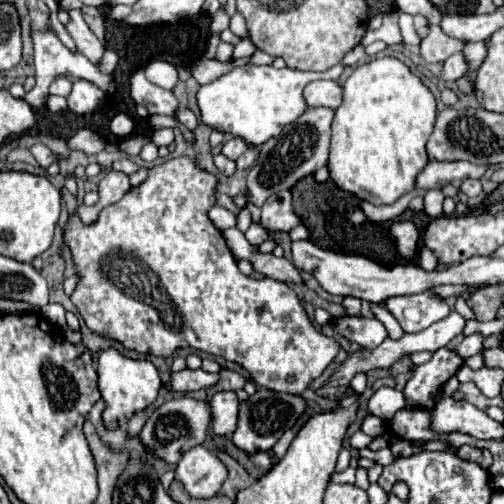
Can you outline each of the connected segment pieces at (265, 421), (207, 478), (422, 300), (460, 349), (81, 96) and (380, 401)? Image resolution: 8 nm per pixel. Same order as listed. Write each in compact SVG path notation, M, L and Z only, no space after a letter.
M257 390L249 400L239 404L239 420L237 420L237 430L233 432L231 440L237 448L253 454L253 452L263 452L271 450L277 438L287 430L293 428L297 418L305 412L305 400L301 396L291 396L291 394L279 394L279 392L269 392L269 390Z
M195 446L183 452L175 468L175 478L183 482L185 490L193 498L211 498L219 494L225 476L227 468L205 446Z
M433 292L389 298L385 302L385 310L389 310L409 334L429 328L433 322L443 320L451 312L447 300Z
M475 332L475 334L471 334L471 336L465 336L463 342L455 348L455 352L457 352L463 360L469 358L469 356L475 356L475 354L479 354L479 352L483 350L483 340L485 340L485 336L479 334L479 332Z
M77 80L73 84L73 92L67 98L69 110L75 114L93 112L103 100L105 100L105 92L101 92L101 88L97 88L89 80Z
M379 388L369 400L369 412L373 416L379 416L383 422L389 422L393 414L403 408L407 408L403 392L395 388Z

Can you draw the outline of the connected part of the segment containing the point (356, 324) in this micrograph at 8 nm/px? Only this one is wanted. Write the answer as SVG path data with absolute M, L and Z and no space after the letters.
M333 316L331 326L337 334L345 336L351 342L357 342L361 348L377 348L385 338L387 330L375 318L361 318L361 316Z

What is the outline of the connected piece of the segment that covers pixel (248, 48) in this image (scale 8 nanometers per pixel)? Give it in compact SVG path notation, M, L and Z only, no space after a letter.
M245 38L245 40L241 40L241 42L235 46L235 50L233 50L233 58L247 58L247 56L253 54L253 50L255 50L253 42L251 42L249 38Z

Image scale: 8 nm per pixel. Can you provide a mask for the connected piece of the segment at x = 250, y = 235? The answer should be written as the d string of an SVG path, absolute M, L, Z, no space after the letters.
M253 222L251 228L245 232L245 236L247 236L247 240L249 240L251 244L257 244L257 246L259 246L263 240L269 238L269 236L267 236L267 230L265 230L261 224L255 224L255 222Z

